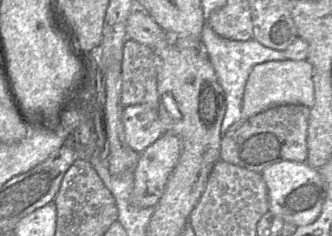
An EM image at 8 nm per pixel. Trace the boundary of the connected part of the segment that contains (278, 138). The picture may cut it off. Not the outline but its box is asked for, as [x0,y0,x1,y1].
[220,104,309,173]

